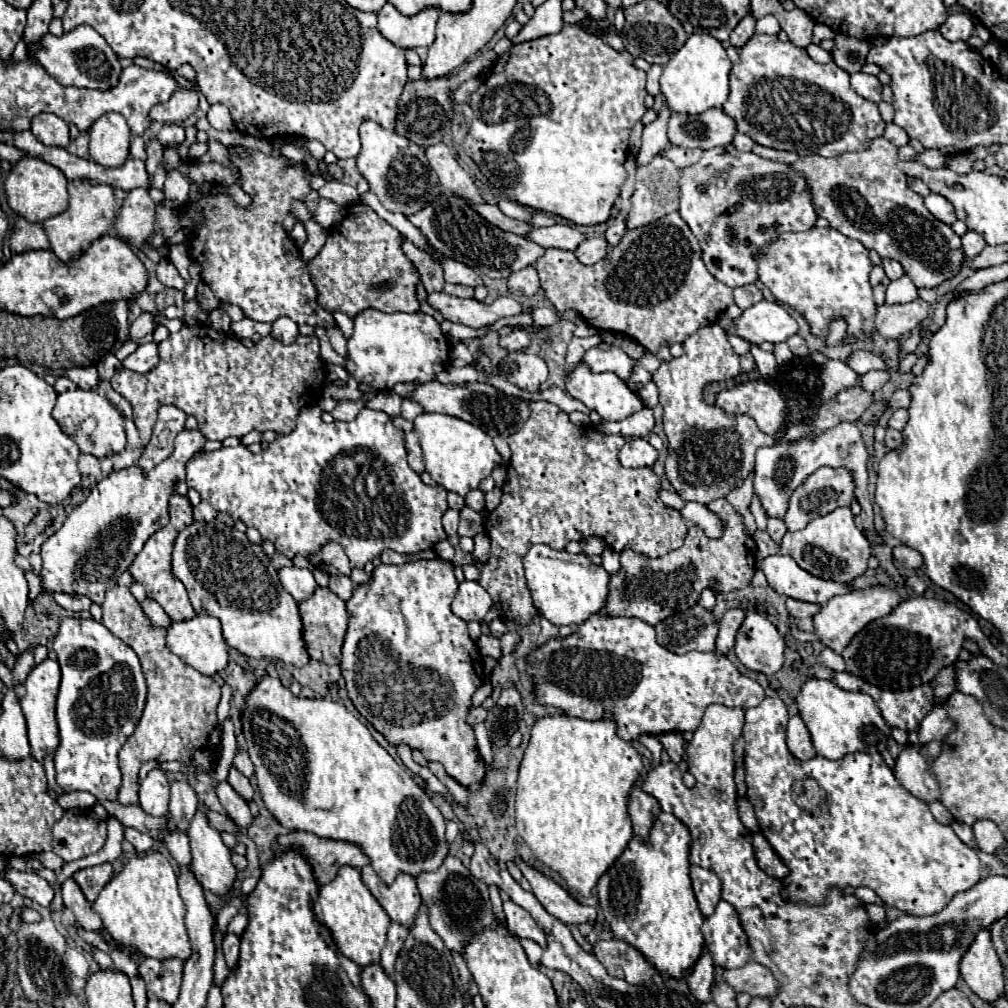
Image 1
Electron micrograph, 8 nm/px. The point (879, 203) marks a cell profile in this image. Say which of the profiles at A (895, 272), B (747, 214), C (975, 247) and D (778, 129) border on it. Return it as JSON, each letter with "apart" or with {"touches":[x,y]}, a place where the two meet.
{"A":{"touches":[897,261]},"B":{"touches":[807,187]},"C":{"touches":[961,248]},"D":{"touches":[843,152]}}

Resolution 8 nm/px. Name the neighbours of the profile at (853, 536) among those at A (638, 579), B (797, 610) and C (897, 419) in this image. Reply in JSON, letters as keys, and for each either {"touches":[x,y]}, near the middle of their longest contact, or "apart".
{"A":{"touches":[755,545]},"B":"apart","C":"apart"}

